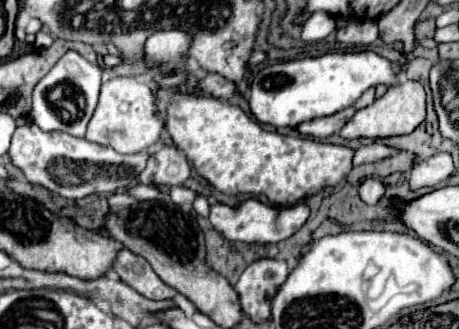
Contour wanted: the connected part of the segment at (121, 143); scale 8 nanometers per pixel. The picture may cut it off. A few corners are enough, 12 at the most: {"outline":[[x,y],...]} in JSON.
{"outline":[[135,76],[103,82],[87,140],[121,154],[163,130],[153,88]]}

